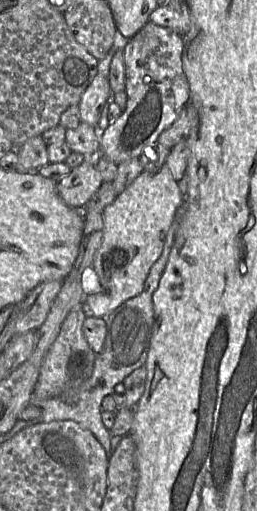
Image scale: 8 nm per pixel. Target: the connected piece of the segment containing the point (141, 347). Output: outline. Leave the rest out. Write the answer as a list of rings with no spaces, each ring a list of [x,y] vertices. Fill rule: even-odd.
[[[187,198],[178,208],[179,213],[175,215],[174,225],[172,225],[171,231],[168,231],[160,257],[149,271],[143,291],[122,303],[108,316],[103,318],[106,322],[107,335],[103,351],[96,355],[91,376],[79,386],[71,387],[58,397],[47,400],[32,400],[32,404],[41,409],[40,420],[42,422],[72,420],[78,423],[97,438],[109,458],[112,454],[111,433],[104,426],[101,419],[102,400],[105,396],[116,393],[119,387],[122,388],[123,380],[146,363],[154,328],[153,293],[159,286],[176,233],[185,215],[186,200]]]

